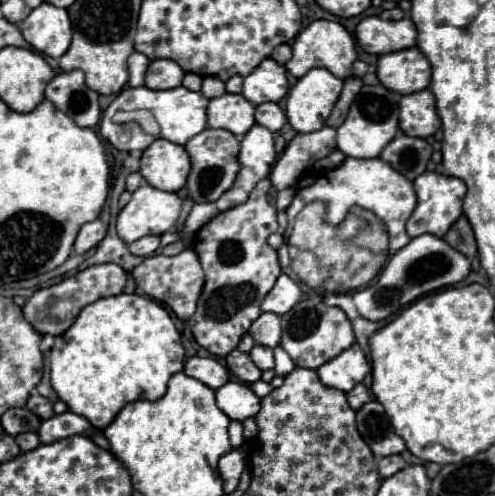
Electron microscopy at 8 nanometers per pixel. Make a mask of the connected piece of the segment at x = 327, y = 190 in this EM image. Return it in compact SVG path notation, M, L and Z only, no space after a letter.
M346 158L338 168L328 170L324 176L320 176L314 184L300 188L290 204L290 210L286 208L286 216L288 216L288 228L292 228L296 214L310 202L324 202L326 204L326 220L328 222L342 222L342 220L332 220L332 218L344 218L352 206L360 206L364 210L374 212L388 228L388 236L390 236L390 254L398 252L402 246L406 246L410 242L408 234L406 234L406 222L412 216L414 208L416 208L416 192L414 192L414 184L398 174L388 162L384 162L382 158Z

